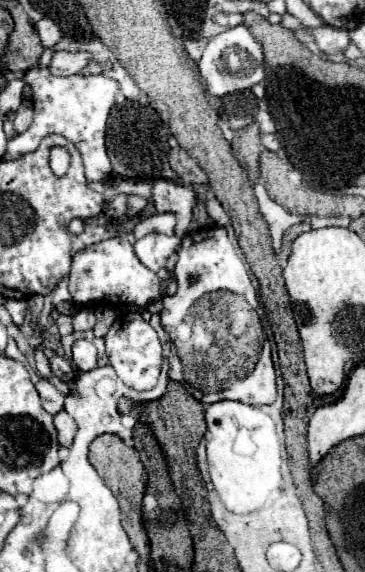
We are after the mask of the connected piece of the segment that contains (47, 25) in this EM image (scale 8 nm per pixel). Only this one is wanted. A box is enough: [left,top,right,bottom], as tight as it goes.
[36,17,62,47]

